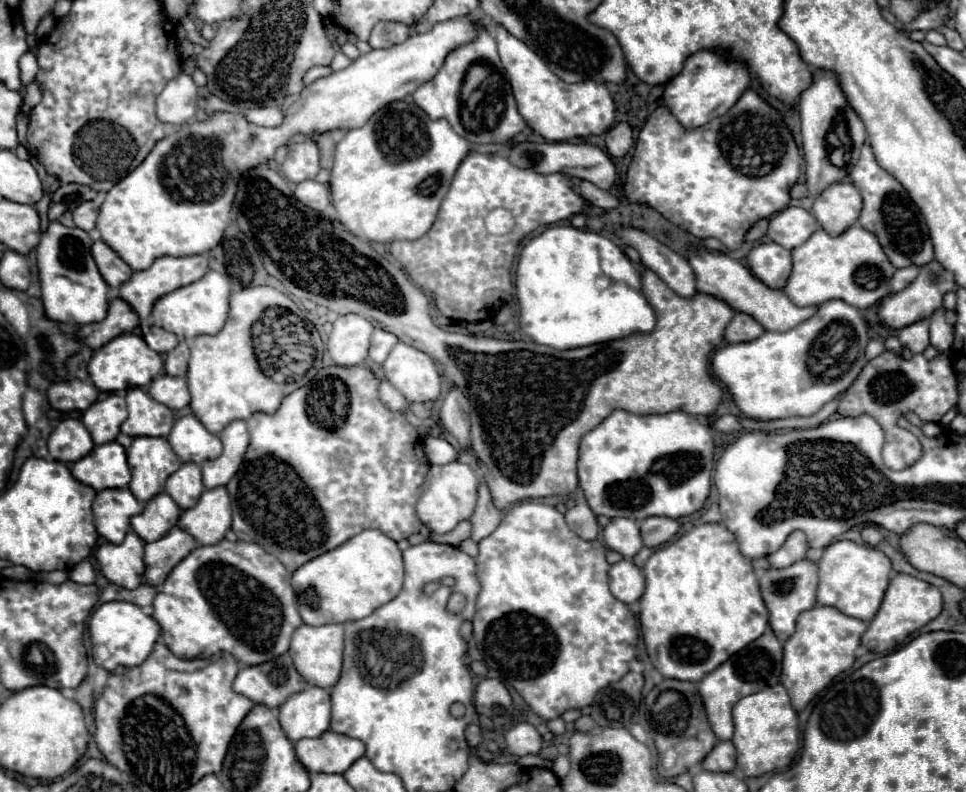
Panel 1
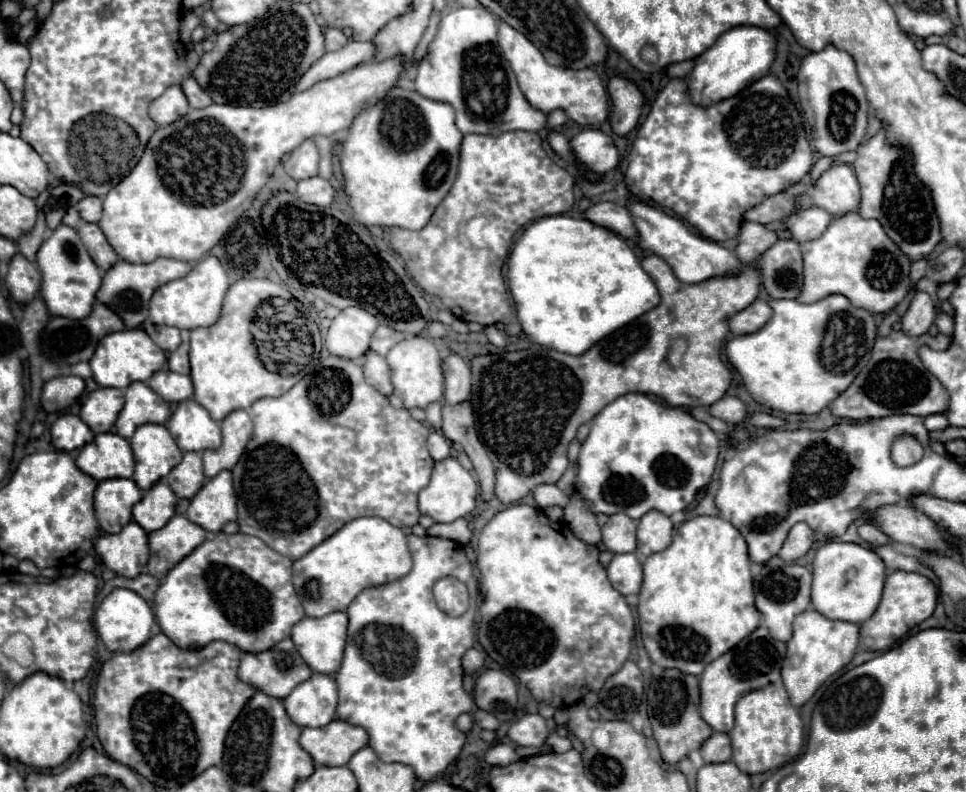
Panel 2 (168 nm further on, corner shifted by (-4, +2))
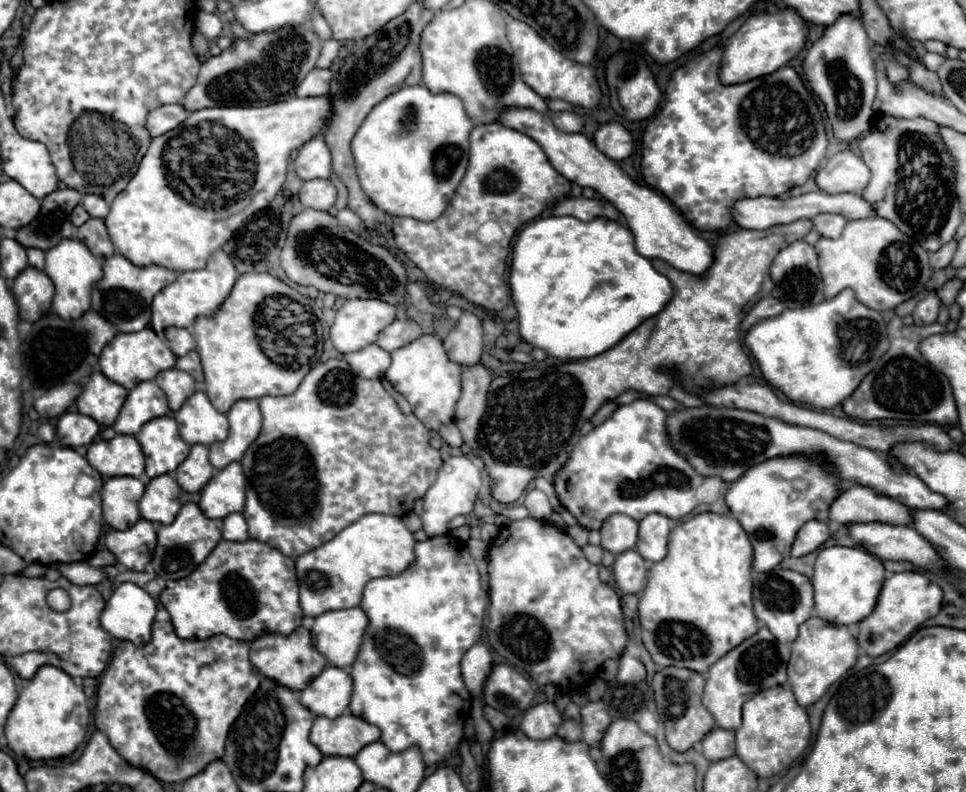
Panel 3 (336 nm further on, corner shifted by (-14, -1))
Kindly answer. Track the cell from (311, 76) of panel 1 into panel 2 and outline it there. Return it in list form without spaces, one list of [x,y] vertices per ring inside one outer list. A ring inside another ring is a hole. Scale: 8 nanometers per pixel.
[[[349,41],[345,47],[325,53],[319,61],[315,61],[303,75],[301,81],[297,83],[297,91],[305,91],[311,85],[337,77],[361,63],[369,63],[373,59],[375,47],[373,43],[359,43],[359,41]]]

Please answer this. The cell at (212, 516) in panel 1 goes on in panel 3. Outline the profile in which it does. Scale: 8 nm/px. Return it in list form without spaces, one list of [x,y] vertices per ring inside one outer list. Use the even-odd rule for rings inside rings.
[[[229,464],[215,472],[201,492],[199,508],[207,518],[223,520],[233,512],[243,512],[245,506],[245,476],[241,464]]]

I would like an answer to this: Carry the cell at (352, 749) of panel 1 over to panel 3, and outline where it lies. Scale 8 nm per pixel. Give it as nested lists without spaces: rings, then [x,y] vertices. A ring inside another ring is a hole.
[[[343,714],[335,720],[315,718],[309,740],[321,750],[323,756],[353,758],[361,748],[377,742],[379,736],[381,732],[373,724],[351,714]]]

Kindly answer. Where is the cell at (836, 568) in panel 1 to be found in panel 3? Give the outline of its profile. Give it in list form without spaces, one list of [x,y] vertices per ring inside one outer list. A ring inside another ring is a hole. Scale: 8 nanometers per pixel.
[[[831,546],[823,548],[815,560],[815,574],[811,578],[815,588],[815,614],[831,624],[857,624],[875,610],[879,588],[885,582],[883,562],[865,548]]]

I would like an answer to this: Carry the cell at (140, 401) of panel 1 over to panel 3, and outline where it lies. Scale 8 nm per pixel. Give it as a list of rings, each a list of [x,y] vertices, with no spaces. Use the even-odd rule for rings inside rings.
[[[139,382],[127,396],[119,420],[115,420],[113,428],[119,434],[131,434],[135,436],[141,426],[153,418],[171,414],[171,408],[167,404],[167,398],[163,390],[153,382]]]

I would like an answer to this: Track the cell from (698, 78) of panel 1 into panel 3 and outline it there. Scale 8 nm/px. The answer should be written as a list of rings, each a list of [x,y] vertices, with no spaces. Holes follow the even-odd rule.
[[[787,8],[783,12],[751,14],[743,22],[743,26],[725,44],[721,68],[719,68],[721,84],[725,84],[725,86],[743,84],[743,82],[751,82],[755,78],[777,72],[791,58],[795,58],[799,54],[799,50],[805,44],[805,34],[807,34],[807,24],[791,8]]]

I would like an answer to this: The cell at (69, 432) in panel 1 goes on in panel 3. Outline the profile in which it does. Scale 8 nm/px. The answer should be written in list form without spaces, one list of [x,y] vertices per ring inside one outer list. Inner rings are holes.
[[[65,412],[57,422],[57,438],[63,446],[89,446],[99,434],[99,424],[79,412]]]

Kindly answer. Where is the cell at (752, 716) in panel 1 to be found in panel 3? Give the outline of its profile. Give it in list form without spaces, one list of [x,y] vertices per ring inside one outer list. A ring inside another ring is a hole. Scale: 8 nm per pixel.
[[[775,686],[755,694],[743,704],[743,724],[735,730],[737,756],[759,776],[775,776],[783,768],[789,768],[809,746],[811,726],[803,706],[797,704],[793,692],[783,686]]]

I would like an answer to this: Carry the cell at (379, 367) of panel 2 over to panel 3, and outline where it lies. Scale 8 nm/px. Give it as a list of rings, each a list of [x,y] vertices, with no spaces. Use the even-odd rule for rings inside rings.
[[[371,344],[363,348],[363,352],[353,352],[343,358],[351,364],[353,372],[363,378],[381,378],[381,374],[385,374],[385,370],[391,366],[391,354],[377,344]]]

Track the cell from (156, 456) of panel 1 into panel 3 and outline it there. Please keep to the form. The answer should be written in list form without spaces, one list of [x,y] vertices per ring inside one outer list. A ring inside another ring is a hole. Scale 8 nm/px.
[[[173,416],[149,420],[135,436],[145,454],[145,474],[149,478],[171,474],[187,458],[191,446],[179,436]]]

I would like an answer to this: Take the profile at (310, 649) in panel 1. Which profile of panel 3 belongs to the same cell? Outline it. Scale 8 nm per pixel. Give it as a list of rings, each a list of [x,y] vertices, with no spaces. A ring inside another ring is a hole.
[[[361,608],[325,612],[311,622],[311,640],[331,666],[349,668],[355,662],[359,640],[367,628]]]

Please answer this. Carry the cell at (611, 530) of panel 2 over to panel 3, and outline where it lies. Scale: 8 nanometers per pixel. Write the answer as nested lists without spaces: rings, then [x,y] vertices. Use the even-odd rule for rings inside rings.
[[[615,514],[603,522],[601,546],[613,554],[621,554],[621,552],[635,548],[637,534],[639,534],[637,520],[625,516],[625,514]]]

